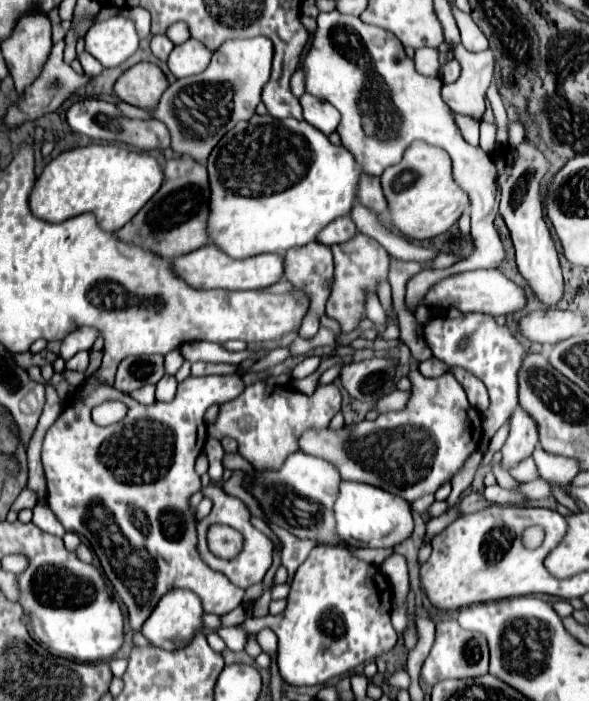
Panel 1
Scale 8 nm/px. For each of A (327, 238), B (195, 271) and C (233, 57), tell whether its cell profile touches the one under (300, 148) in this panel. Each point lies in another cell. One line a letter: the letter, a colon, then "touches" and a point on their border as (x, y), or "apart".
A: touches (328, 223)
B: touches (244, 257)
C: touches (226, 133)

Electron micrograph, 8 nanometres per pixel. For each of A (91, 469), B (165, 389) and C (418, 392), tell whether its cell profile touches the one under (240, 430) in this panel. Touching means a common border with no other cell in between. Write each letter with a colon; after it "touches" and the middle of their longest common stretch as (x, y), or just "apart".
A: touches (234, 397)
B: apart
C: touches (307, 430)

